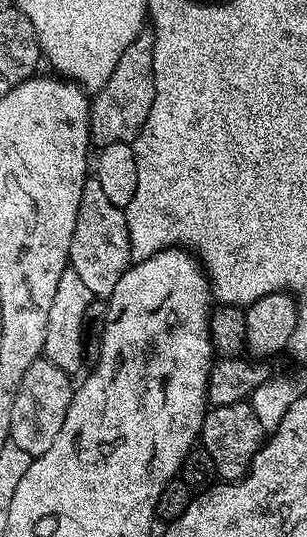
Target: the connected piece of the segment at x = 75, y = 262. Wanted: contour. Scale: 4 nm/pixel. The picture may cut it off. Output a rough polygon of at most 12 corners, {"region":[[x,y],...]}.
{"region":[[87,176],[69,268],[109,299],[132,264],[126,214]]}

